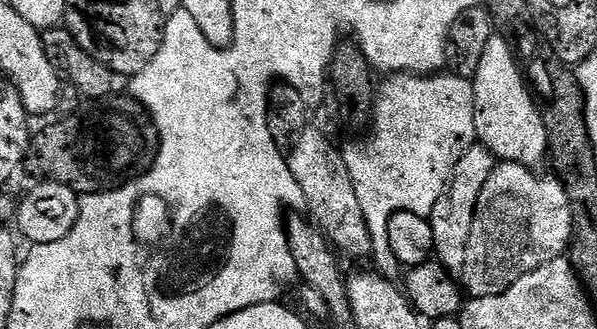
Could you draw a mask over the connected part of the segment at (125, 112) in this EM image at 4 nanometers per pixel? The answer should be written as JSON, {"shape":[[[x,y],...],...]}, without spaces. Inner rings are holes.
{"shape":[[[133,95],[103,97],[91,105],[94,105],[91,109],[83,107],[78,110],[76,116],[58,119],[62,121],[40,130],[39,133],[37,130],[31,136],[30,149],[24,162],[25,172],[28,171],[32,176],[38,177],[34,179],[60,183],[73,193],[85,195],[100,193],[107,189],[120,189],[154,166],[154,160],[158,157],[158,129],[145,107]]]}

